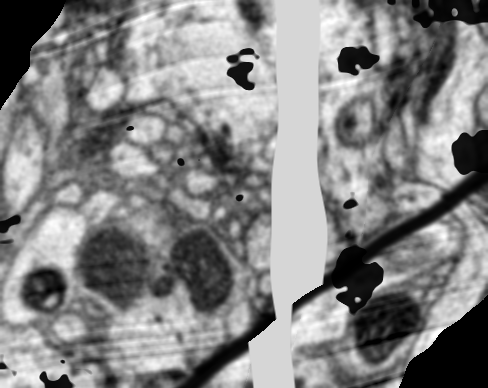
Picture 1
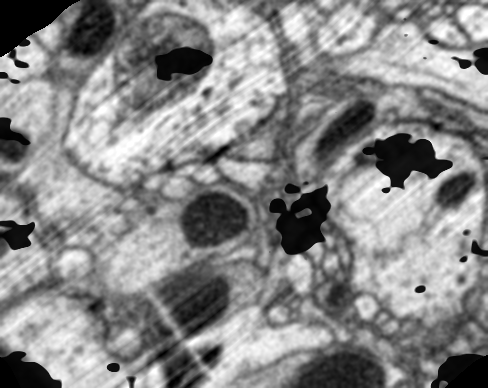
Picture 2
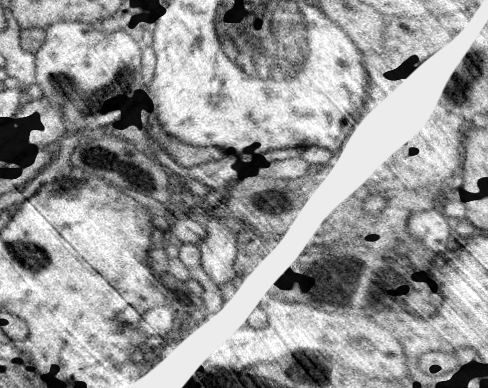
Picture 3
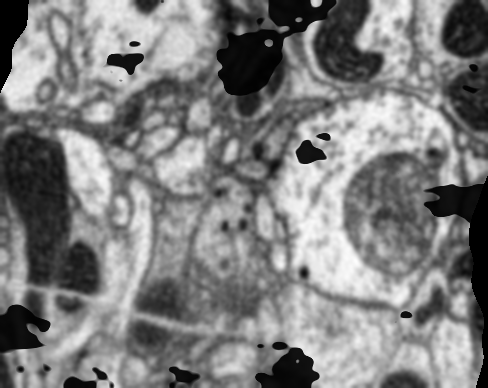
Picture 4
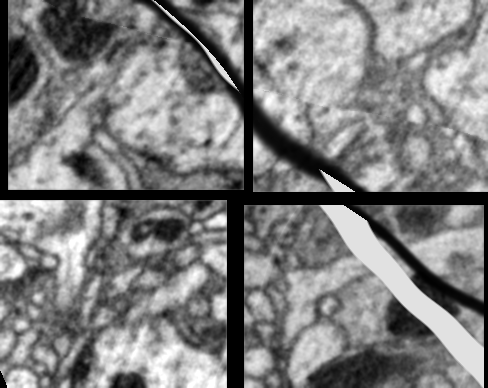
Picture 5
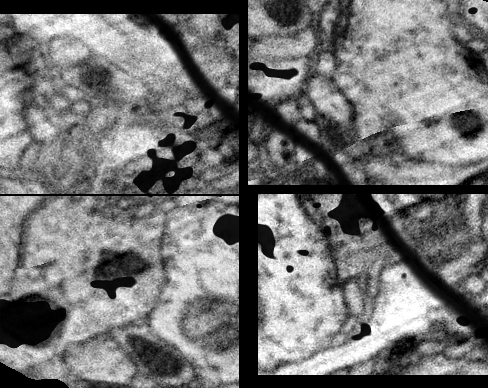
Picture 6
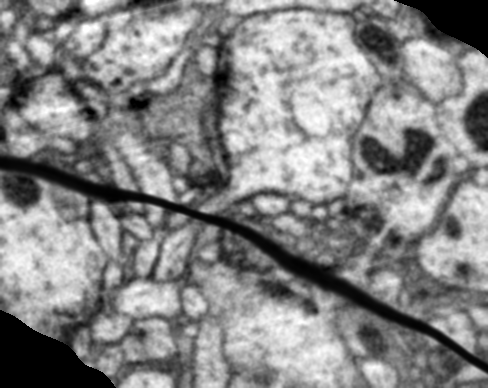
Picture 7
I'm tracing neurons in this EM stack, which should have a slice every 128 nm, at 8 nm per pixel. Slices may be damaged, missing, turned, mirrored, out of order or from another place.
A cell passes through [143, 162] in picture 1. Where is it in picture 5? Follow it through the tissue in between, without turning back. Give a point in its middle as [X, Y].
[256, 269]

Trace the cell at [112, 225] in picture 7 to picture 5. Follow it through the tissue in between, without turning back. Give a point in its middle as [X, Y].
[256, 361]

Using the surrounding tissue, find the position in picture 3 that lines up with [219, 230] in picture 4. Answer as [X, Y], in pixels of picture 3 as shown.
[274, 212]

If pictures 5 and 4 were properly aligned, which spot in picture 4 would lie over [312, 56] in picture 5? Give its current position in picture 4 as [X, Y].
[331, 335]

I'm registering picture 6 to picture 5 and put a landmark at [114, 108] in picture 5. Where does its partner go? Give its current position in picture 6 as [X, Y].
[336, 333]

